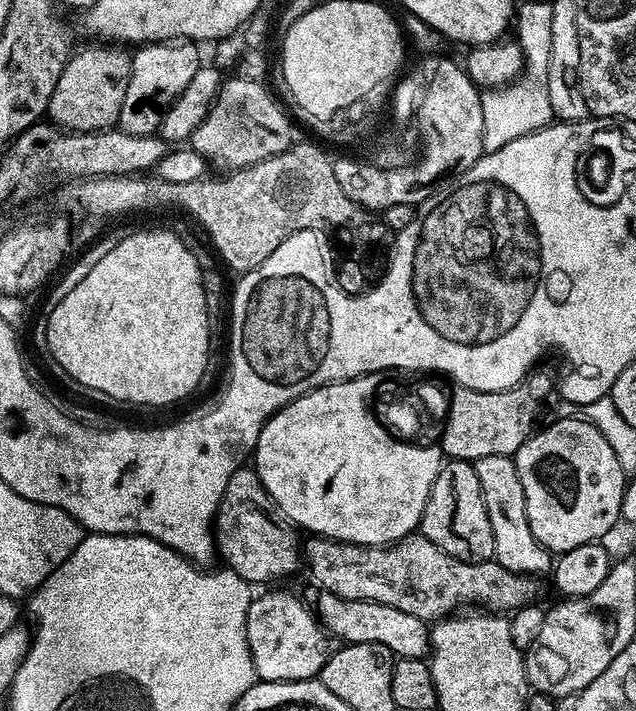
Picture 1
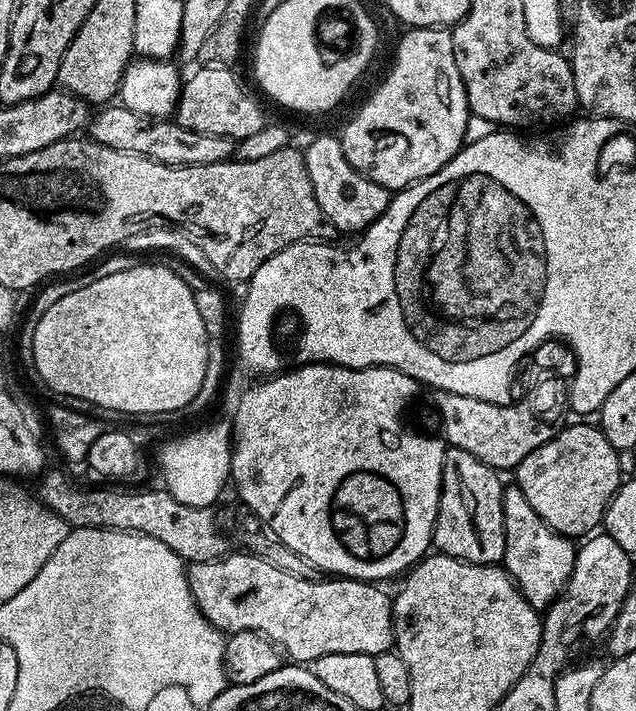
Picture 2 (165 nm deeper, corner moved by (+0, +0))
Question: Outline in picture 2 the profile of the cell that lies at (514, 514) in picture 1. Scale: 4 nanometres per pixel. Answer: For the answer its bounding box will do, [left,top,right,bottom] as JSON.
[502,487,577,614]

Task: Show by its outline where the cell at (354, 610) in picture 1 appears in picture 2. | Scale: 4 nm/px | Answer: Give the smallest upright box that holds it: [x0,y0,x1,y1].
[186,555,393,662]

